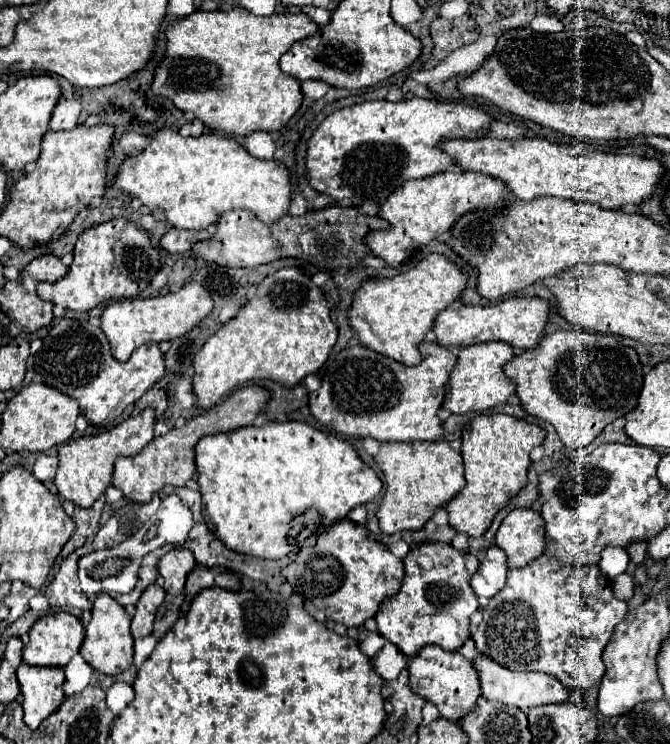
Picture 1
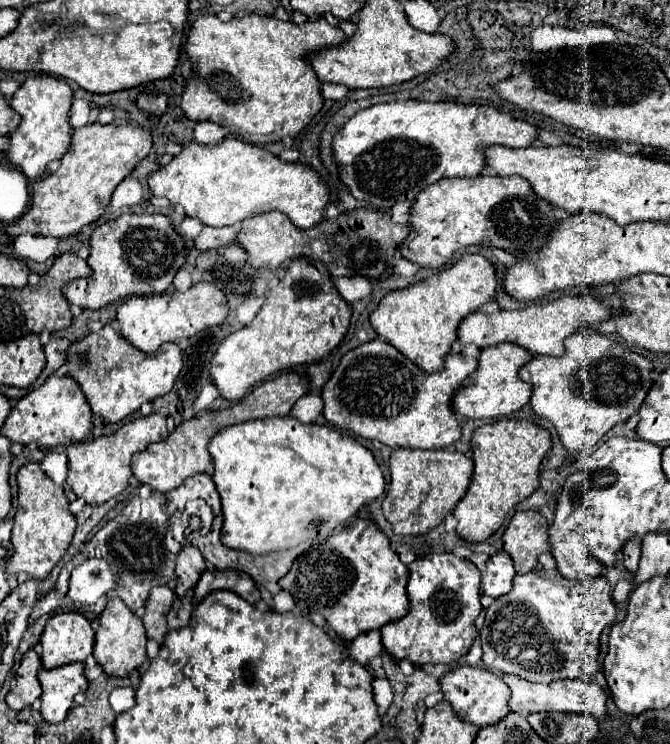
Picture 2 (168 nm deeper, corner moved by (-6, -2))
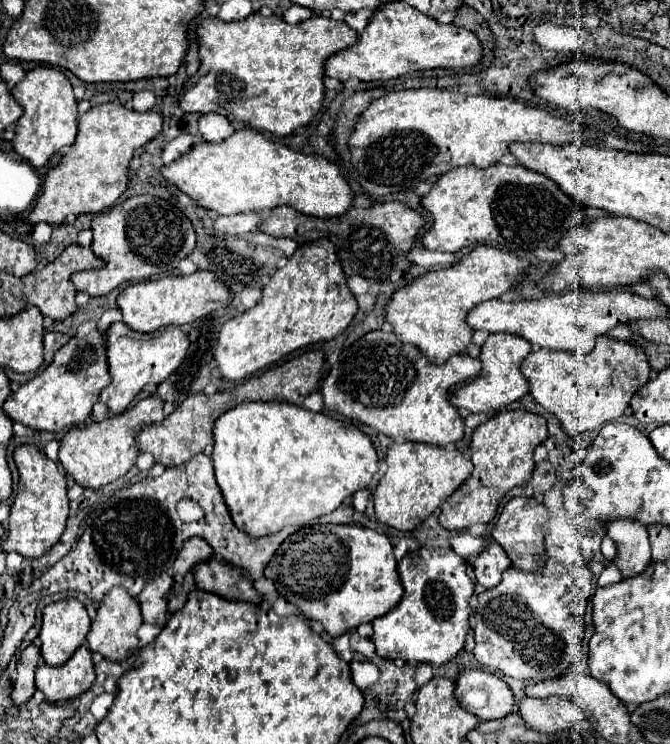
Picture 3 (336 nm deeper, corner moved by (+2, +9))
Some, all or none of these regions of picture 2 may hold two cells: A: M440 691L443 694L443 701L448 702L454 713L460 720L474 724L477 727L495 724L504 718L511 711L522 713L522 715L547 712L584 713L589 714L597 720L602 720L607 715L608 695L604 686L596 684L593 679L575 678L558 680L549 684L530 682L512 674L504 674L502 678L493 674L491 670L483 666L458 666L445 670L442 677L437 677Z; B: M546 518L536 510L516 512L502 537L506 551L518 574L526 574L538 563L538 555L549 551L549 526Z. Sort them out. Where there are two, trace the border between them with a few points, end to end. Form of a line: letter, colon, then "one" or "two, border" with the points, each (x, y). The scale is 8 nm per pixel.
A: two, border (501, 678), (510, 692), (506, 705), (511, 710)
B: one

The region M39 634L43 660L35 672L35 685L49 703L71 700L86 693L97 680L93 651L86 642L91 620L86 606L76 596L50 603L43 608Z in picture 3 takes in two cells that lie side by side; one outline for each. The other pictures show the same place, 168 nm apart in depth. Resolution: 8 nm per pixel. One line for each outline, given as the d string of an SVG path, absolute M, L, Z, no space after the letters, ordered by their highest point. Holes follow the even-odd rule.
M76 596L50 603L43 608L42 625L39 634L41 641L40 651L43 662L50 666L58 666L67 663L75 651L87 642L87 634L90 631L91 620L86 606Z
M82 645L67 663L50 666L41 662L35 672L35 685L49 703L71 700L86 693L97 680L93 651Z

